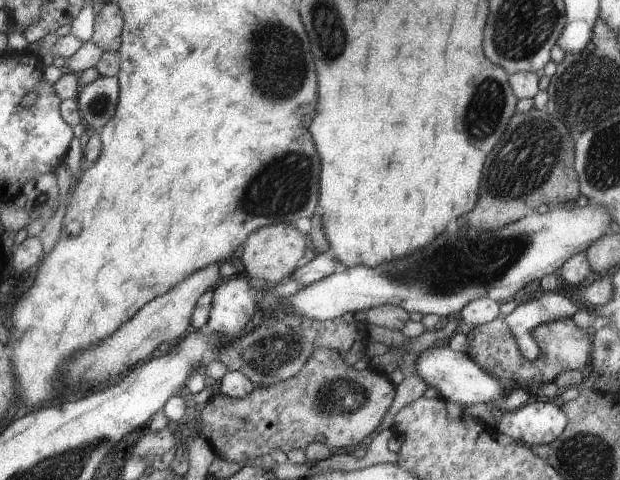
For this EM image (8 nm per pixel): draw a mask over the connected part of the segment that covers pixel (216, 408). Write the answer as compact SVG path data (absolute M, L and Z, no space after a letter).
M322 347L316 349L305 361L304 367L302 367L296 375L289 377L288 380L282 380L267 386L257 386L253 390L250 390L248 395L241 398L229 398L220 392L212 394L201 410L200 436L211 445L216 456L220 456L226 461L237 464L240 461L246 461L248 458L250 460L258 457L269 458L269 454L272 453L273 450L282 451L286 454L289 449L304 449L312 442L320 442L321 444L327 445L332 451L342 449L342 447L352 447L352 445L359 446L362 438L368 436L369 433L381 423L382 419L384 419L385 413L388 412L389 405L392 403L394 396L395 386L392 385L387 374L374 369L372 366L368 366L364 370L354 370L352 367L348 367L348 364L344 363L340 357L335 360L335 351L333 349Z

